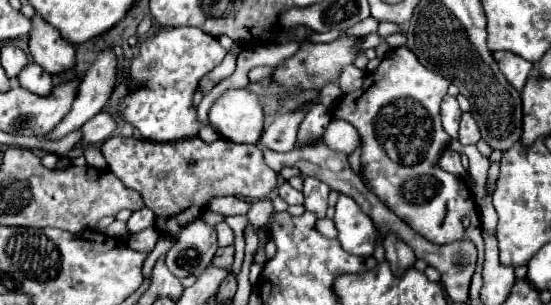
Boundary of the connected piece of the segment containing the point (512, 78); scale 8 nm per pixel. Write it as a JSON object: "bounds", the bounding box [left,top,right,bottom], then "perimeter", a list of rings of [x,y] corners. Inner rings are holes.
{"bounds":[494,50,532,92],"perimeter":[[[498,50],[494,54],[494,60],[498,62],[498,68],[504,72],[504,76],[508,78],[508,82],[520,92],[528,80],[528,76],[532,74],[532,62],[520,58],[518,54],[514,52],[508,52],[508,50]]]}

